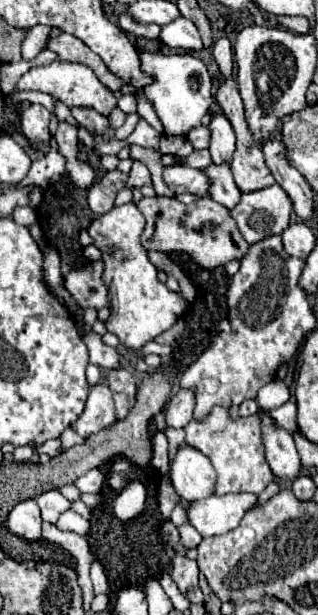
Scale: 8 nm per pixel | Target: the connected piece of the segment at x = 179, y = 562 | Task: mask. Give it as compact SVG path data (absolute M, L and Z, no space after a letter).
M164 542L164 548L172 560L172 580L178 584L178 588L184 592L186 588L198 586L198 566L194 560L190 560L186 554L178 554L172 546Z

